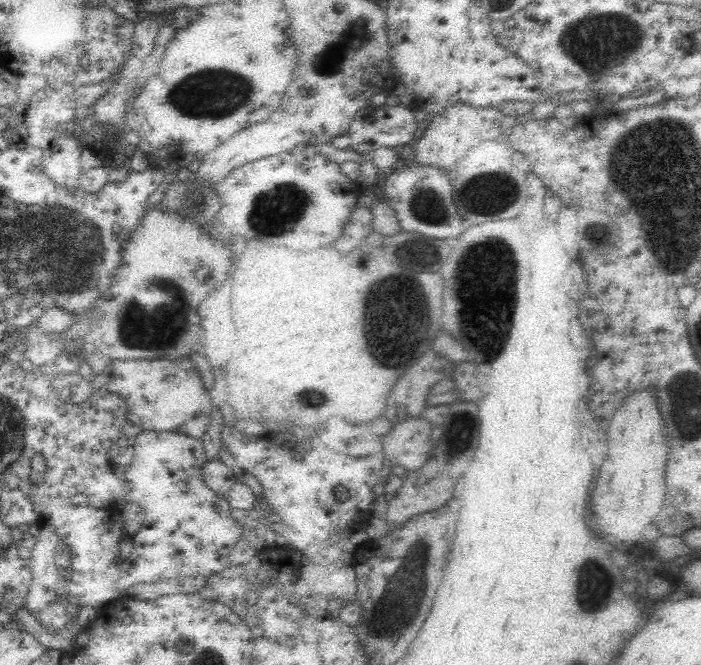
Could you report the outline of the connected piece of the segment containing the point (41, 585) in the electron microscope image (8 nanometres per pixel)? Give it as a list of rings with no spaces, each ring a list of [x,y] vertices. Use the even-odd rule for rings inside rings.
[[[42,521],[32,534],[26,537],[26,544],[25,553],[30,560],[30,573],[33,579],[29,582],[25,609],[37,615],[42,608],[67,597],[64,553],[60,536],[55,532],[55,528],[46,521]]]

